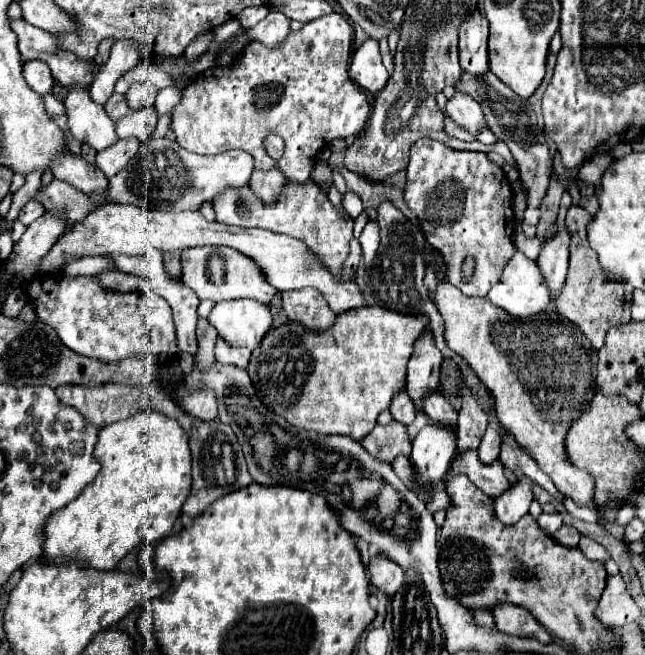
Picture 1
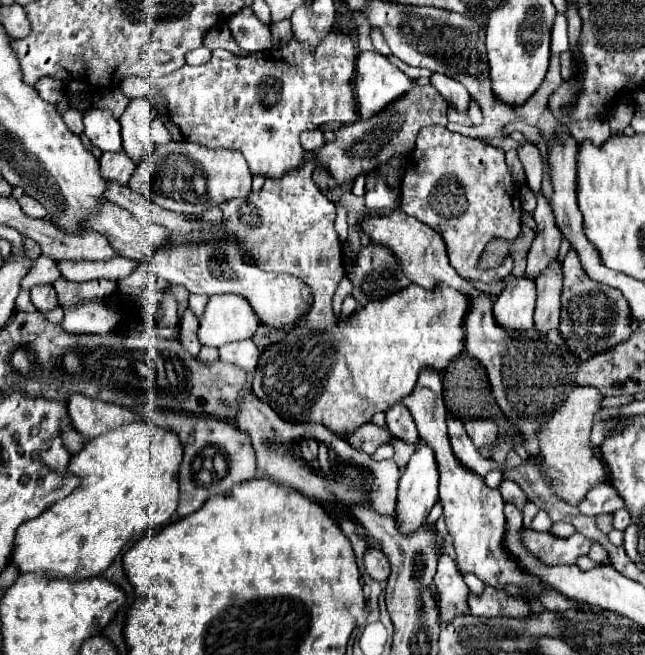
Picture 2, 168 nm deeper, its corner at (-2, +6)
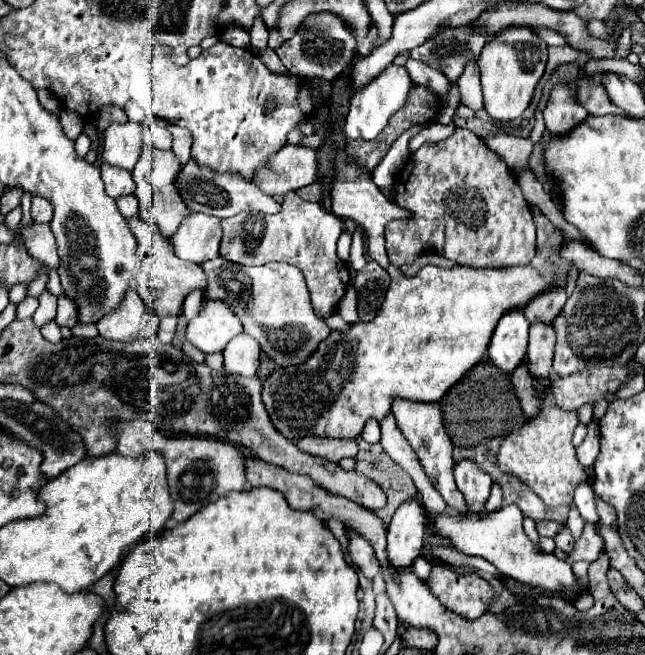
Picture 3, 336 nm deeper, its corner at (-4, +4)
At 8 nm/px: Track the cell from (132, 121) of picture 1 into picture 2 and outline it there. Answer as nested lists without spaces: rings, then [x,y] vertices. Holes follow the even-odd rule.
[[[155,118],[151,123],[150,137],[156,144],[164,144],[171,141],[168,129],[159,118]],[[156,137],[158,137],[158,139],[156,139]]]

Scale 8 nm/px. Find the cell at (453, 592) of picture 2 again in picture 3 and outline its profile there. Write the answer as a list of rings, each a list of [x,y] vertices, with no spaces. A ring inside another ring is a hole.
[[[420,556],[414,561],[414,573],[416,573],[420,579],[424,579],[424,577],[428,577],[428,575],[430,575],[430,571],[432,571],[434,565],[426,556]]]

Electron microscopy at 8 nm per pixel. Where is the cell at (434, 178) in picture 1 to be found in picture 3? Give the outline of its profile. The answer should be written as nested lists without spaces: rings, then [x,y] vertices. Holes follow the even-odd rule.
[[[458,127],[448,139],[422,145],[412,153],[394,189],[394,203],[412,213],[409,220],[386,225],[386,249],[394,267],[412,265],[428,249],[472,267],[526,265],[536,253],[532,211],[514,173],[466,127]]]

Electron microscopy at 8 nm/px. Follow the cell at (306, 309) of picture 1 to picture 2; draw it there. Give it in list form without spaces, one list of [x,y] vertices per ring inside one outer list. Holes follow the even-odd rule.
[[[308,161],[300,169],[280,179],[271,181],[267,177],[257,196],[251,196],[253,203],[250,203],[250,199],[230,199],[222,203],[220,209],[232,231],[236,231],[236,237],[242,239],[248,253],[258,261],[258,267],[274,273],[290,273],[298,279],[304,279],[304,283],[312,289],[312,307],[302,315],[298,325],[310,329],[330,329],[336,323],[332,295],[346,269],[342,259],[342,243],[334,231],[334,203],[318,189],[312,179],[312,171],[314,163]]]

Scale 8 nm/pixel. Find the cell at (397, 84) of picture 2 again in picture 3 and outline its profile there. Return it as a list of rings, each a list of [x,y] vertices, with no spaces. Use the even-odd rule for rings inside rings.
[[[390,65],[388,69],[384,69],[372,83],[368,83],[364,89],[360,89],[352,97],[350,111],[348,111],[348,117],[346,117],[346,123],[344,123],[346,139],[348,141],[354,141],[354,139],[372,141],[372,139],[376,139],[382,133],[382,129],[386,127],[388,119],[396,113],[396,109],[400,109],[406,103],[410,87],[412,87],[412,81],[410,81],[404,67]]]

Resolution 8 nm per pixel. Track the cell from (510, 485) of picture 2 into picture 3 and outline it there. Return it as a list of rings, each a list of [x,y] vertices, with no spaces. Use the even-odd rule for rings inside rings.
[[[540,521],[540,523],[536,523],[536,529],[538,529],[538,533],[542,535],[542,537],[556,537],[556,533],[562,529],[564,525],[562,523],[552,523],[552,521]]]

